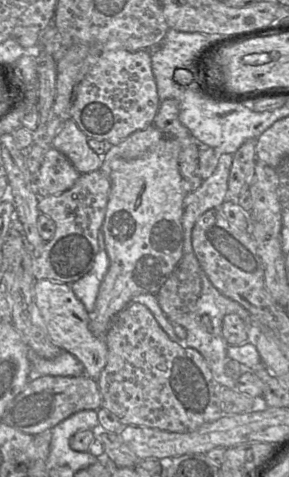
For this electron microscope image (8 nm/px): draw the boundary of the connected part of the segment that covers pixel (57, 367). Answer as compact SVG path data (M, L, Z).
M29 349L28 358L31 363L33 375L64 377L85 375L83 364L75 356L66 351L62 351L53 359L45 359L38 356L32 349Z

